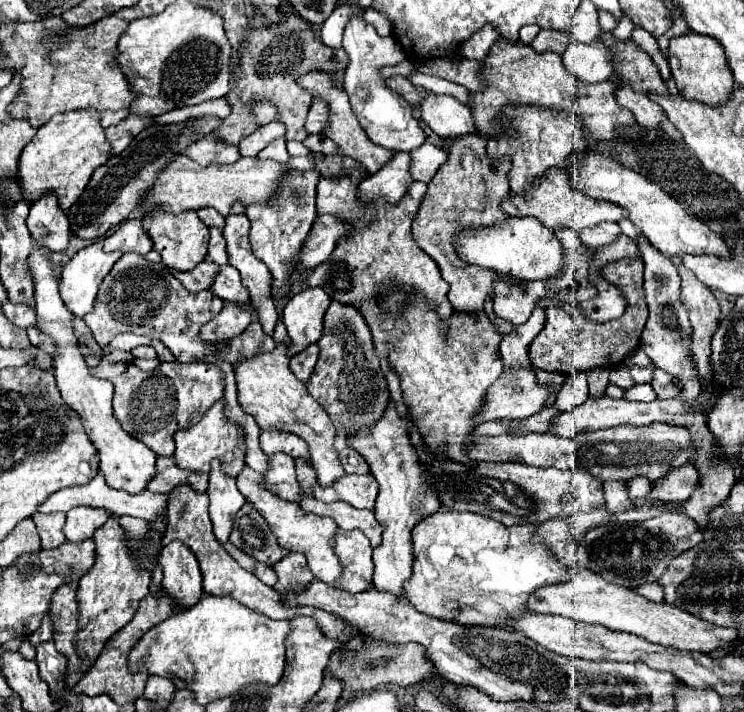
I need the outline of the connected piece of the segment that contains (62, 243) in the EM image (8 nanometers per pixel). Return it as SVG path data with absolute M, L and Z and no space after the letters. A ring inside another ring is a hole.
M47 194L31 204L27 228L49 252L63 252L69 244L69 222L65 212L59 208L55 194Z

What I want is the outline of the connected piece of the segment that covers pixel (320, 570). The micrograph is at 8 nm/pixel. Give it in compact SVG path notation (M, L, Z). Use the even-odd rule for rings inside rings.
M245 466L239 476L237 476L237 486L241 490L241 494L245 496L247 502L251 502L255 506L255 510L259 510L259 514L265 518L265 522L271 526L271 532L275 534L279 546L283 546L289 552L299 552L307 558L307 564L311 568L311 572L315 574L317 580L333 586L333 582L341 576L341 566L339 566L339 558L335 558L335 552L331 550L331 538L337 530L335 522L327 516L317 516L317 514L305 514L301 510L301 506L297 502L287 502L281 500L277 494L265 490L261 486L263 474L251 470L249 466Z

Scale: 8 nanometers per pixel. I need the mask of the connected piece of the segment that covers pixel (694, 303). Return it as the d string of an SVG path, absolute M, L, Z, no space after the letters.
M677 260L677 268L681 274L681 292L679 292L679 302L685 306L687 314L689 314L689 322L691 322L691 348L697 356L697 368L699 368L699 376L703 376L707 380L707 376L711 374L711 366L709 366L709 342L711 336L717 330L717 320L721 316L719 310L719 302L713 296L713 292L703 286L697 276L687 270L679 260Z

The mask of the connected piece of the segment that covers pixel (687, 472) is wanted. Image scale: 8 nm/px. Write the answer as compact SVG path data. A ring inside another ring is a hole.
M695 466L671 470L667 478L653 482L653 496L661 502L685 502L699 486L701 474Z

